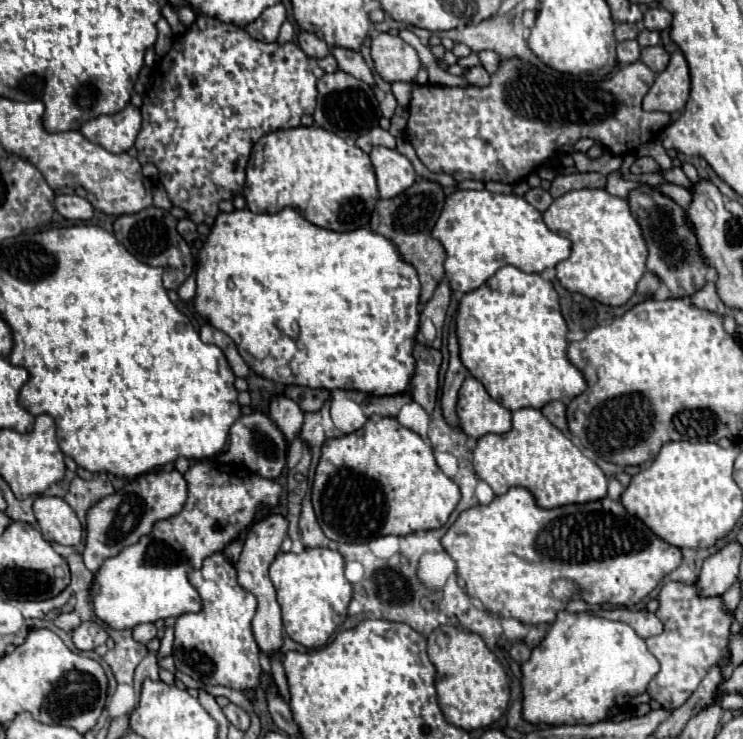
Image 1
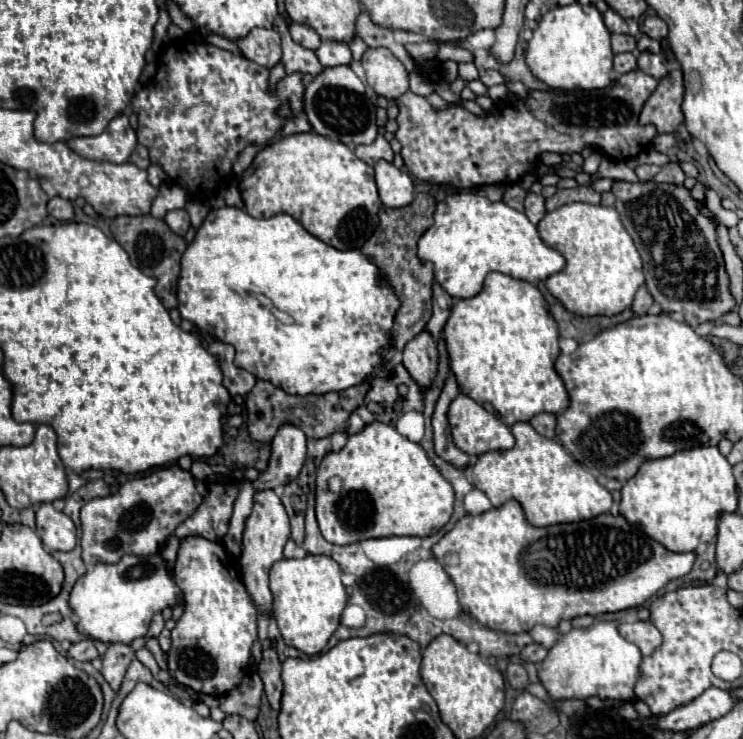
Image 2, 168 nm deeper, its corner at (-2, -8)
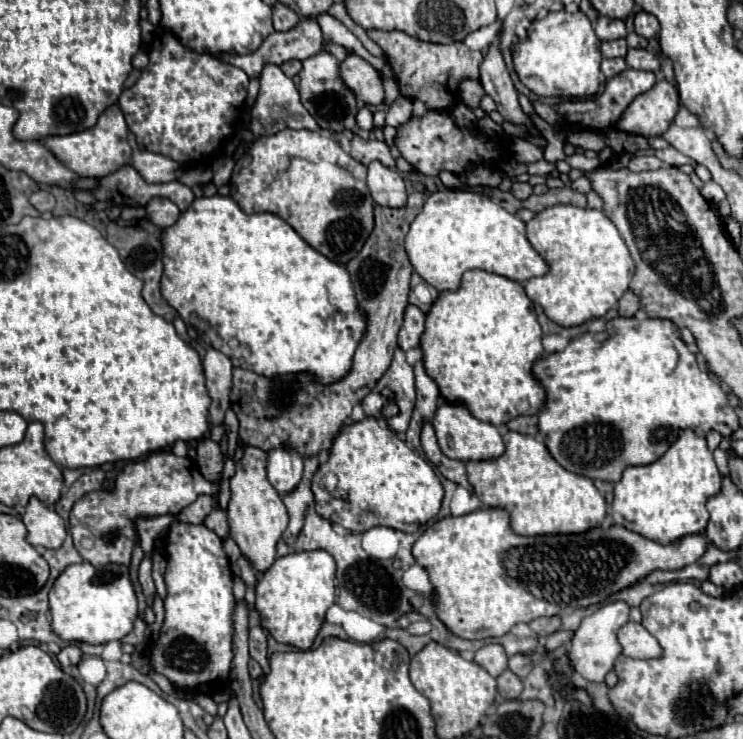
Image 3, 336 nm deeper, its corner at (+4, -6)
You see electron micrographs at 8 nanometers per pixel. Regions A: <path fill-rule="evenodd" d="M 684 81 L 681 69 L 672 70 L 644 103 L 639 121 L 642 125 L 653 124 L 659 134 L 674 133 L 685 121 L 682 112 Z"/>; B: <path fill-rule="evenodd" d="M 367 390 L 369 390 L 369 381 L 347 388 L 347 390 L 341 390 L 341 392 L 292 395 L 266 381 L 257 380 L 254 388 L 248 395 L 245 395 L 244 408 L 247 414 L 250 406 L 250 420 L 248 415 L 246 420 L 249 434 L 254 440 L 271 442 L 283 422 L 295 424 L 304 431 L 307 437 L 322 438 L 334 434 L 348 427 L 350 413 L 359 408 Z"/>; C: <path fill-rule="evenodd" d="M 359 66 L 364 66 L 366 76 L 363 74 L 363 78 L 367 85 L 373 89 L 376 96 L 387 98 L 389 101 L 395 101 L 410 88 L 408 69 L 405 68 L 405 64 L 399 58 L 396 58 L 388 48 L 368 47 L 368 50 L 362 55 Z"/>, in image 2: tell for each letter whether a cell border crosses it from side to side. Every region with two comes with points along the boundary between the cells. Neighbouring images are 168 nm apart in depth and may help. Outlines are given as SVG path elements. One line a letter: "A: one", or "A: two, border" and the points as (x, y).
A: one
B: one
C: one

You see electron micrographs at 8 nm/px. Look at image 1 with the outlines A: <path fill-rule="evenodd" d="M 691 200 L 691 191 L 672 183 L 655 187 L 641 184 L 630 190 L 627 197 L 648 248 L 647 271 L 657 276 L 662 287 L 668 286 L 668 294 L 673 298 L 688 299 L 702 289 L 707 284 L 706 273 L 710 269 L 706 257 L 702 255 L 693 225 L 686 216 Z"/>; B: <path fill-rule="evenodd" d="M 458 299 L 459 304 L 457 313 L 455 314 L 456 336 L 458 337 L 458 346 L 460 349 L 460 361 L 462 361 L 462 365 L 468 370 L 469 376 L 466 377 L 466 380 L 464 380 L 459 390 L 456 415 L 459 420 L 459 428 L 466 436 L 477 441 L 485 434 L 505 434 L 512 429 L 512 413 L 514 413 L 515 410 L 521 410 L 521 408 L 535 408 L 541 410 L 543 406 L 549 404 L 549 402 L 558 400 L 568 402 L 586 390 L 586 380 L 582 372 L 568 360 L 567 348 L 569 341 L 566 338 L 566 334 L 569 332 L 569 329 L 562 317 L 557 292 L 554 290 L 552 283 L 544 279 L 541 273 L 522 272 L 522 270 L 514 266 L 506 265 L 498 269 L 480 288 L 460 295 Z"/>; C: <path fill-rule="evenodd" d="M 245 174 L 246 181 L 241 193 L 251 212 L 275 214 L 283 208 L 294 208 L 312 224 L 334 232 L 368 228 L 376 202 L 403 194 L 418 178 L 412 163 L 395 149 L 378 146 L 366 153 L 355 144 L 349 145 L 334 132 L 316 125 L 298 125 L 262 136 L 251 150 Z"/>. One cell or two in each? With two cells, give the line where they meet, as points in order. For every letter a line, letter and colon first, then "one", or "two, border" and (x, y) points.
A: two, border (655, 188), (671, 197), (685, 209)
B: two, border (469, 375), (473, 375), (483, 385), (483, 388), (511, 413)
C: two, border (369, 153), (375, 176), (379, 198)

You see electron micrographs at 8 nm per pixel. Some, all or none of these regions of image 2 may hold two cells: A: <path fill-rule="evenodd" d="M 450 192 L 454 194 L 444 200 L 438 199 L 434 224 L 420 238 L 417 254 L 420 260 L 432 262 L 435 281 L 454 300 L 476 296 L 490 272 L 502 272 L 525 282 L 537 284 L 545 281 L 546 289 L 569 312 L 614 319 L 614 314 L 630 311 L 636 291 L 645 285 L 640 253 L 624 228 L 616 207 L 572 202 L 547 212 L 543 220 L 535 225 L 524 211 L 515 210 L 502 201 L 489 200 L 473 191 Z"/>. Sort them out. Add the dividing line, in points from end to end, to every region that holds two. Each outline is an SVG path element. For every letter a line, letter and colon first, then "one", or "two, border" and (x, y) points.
A: two, border (537, 225), (539, 235), (565, 259), (565, 266), (560, 271), (553, 273), (545, 281)

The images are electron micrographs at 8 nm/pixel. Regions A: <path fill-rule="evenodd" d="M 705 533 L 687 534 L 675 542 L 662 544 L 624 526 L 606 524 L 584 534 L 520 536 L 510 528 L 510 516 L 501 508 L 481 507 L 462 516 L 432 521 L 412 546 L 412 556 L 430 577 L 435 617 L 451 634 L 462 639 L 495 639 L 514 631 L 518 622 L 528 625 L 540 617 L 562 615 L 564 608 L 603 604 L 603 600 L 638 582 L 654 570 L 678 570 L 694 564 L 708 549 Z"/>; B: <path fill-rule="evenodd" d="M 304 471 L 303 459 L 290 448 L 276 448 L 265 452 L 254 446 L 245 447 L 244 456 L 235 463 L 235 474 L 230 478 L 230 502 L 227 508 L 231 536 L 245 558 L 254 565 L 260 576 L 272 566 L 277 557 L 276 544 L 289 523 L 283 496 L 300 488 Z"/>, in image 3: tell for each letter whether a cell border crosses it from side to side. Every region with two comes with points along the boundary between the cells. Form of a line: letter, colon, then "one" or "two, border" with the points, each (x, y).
A: one
B: two, border (267, 453), (266, 477), (282, 497)

